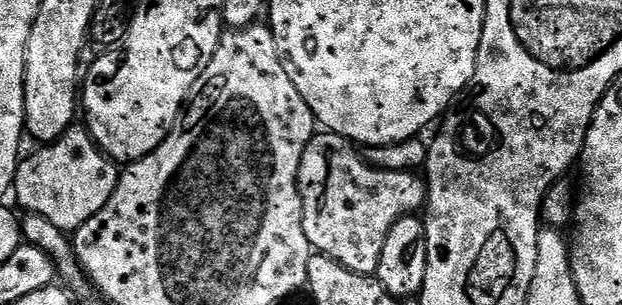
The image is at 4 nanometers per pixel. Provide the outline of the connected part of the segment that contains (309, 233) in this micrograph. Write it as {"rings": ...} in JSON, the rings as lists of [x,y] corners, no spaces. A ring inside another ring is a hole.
{"rings":[[[325,130],[315,134],[304,150],[298,171],[298,189],[302,195],[304,234],[311,249],[361,276],[377,273],[384,242],[399,218],[421,213],[426,207],[426,181],[421,175],[374,168],[351,141]]]}

